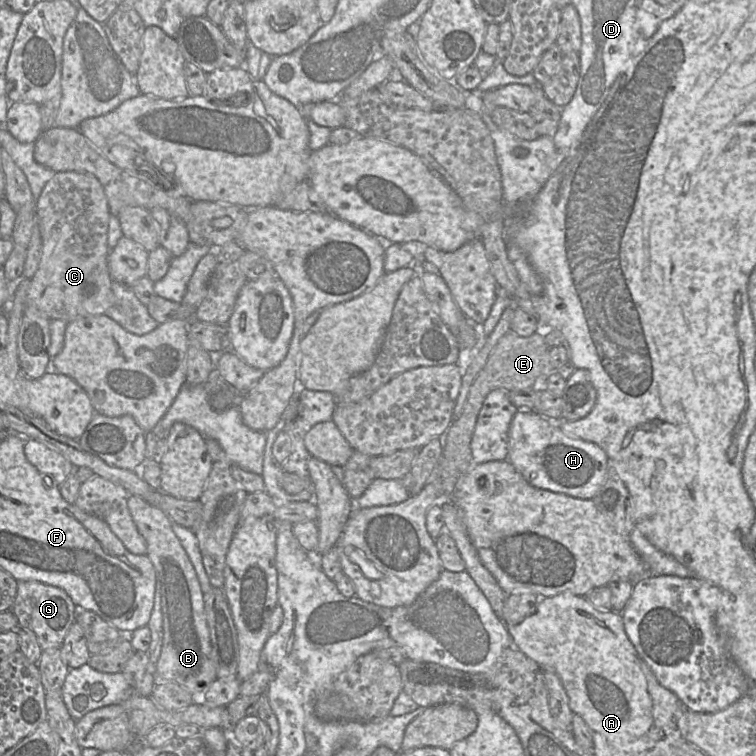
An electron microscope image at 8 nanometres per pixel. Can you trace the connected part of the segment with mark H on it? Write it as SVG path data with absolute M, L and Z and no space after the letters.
M518 410L517 413L514 415L510 427L509 427L509 454L508 454L508 460L510 463L515 467L515 469L533 486L540 488L540 489L547 489L553 492L557 493L563 493L575 498L580 499L592 499L598 492L598 490L601 488L602 484L605 481L606 474L608 467L610 465L610 460L605 453L605 451L596 445L595 443L584 441L578 438L574 438L572 436L569 436L565 432L563 432L560 427L557 425L556 422L552 420L559 420L559 419L548 419L538 413L536 410Z

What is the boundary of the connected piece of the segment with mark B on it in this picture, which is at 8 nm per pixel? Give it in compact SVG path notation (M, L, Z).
M132 494L128 497L127 506L139 533L146 541L146 554L161 582L163 644L156 663L155 685L157 682L176 682L195 696L196 703L204 703L202 694L217 679L217 670L212 660L203 592L196 571L173 532L171 518L164 511Z

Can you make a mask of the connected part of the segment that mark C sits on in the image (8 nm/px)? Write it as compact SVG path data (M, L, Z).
M74 171L56 172L36 200L36 223L42 239L37 271L30 280L27 306L35 306L47 319L70 322L79 317L101 315L115 304L112 278L107 263L109 204L99 180L92 174Z

